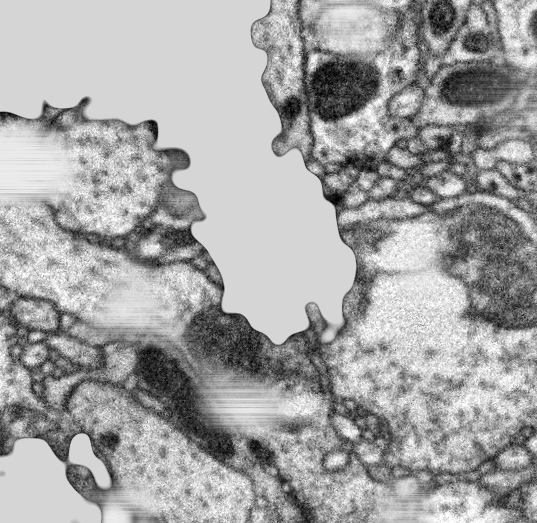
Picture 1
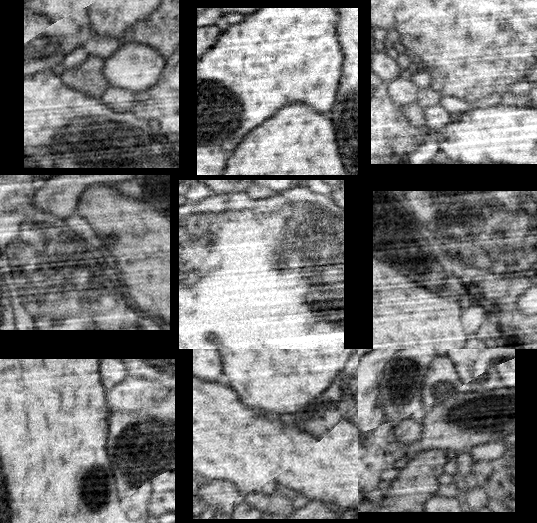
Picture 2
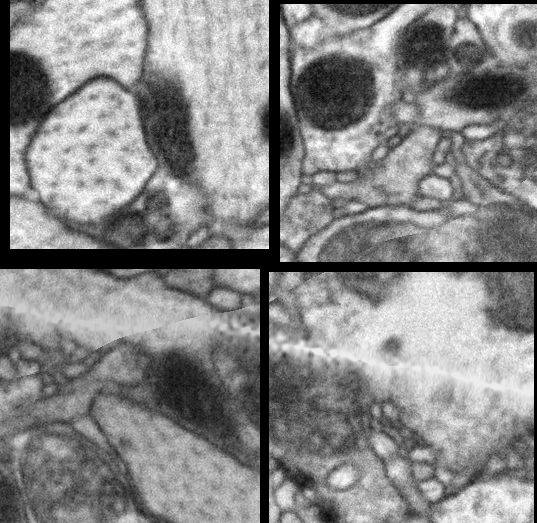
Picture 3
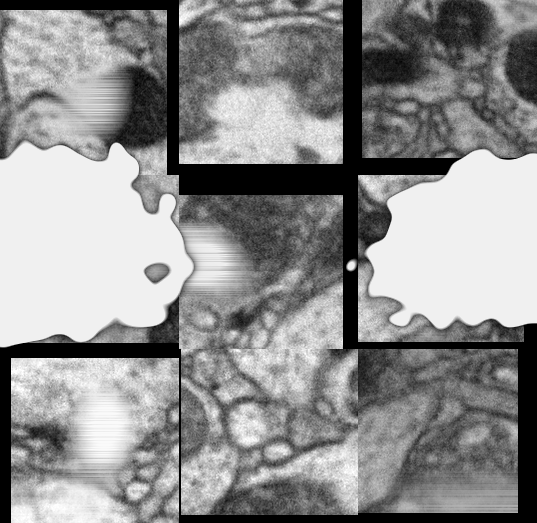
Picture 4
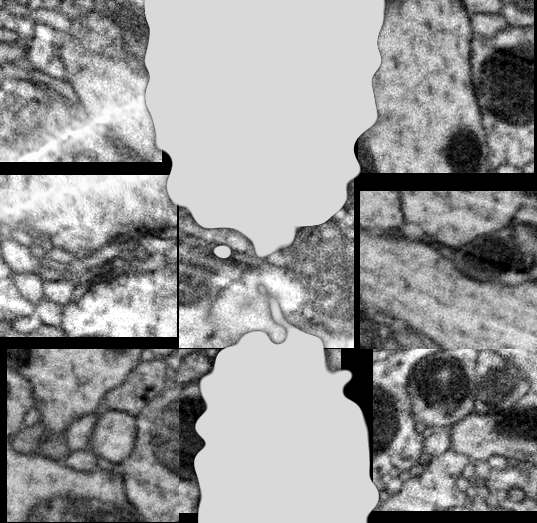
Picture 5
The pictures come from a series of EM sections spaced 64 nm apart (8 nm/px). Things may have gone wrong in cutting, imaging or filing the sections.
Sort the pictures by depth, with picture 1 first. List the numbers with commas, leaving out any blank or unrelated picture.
1, 2, 3, 4, 5

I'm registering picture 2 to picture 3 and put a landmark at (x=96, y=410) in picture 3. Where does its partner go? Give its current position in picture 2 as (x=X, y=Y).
(x=85, y=204)

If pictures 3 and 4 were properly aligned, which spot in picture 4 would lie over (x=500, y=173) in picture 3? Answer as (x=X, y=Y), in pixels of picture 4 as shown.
(x=382, y=148)

